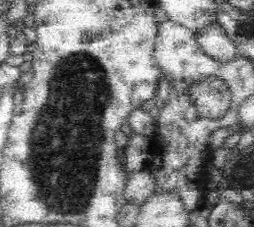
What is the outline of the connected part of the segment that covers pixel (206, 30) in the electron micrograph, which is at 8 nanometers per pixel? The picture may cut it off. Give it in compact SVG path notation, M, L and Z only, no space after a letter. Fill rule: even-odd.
M218 21L203 23L194 29L193 39L198 48L217 59L232 58L236 54L234 41L226 34L226 29Z

